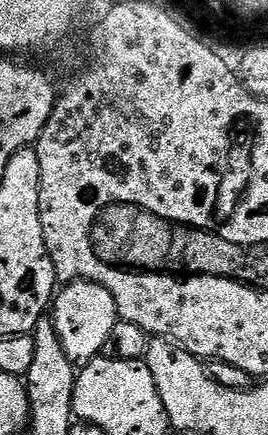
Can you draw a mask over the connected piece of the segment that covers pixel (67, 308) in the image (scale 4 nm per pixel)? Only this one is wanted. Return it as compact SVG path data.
M75 280L56 293L51 319L67 358L74 366L84 366L104 353L107 338L111 338L111 330L115 330L119 317L115 298L111 298L106 288L90 280Z

